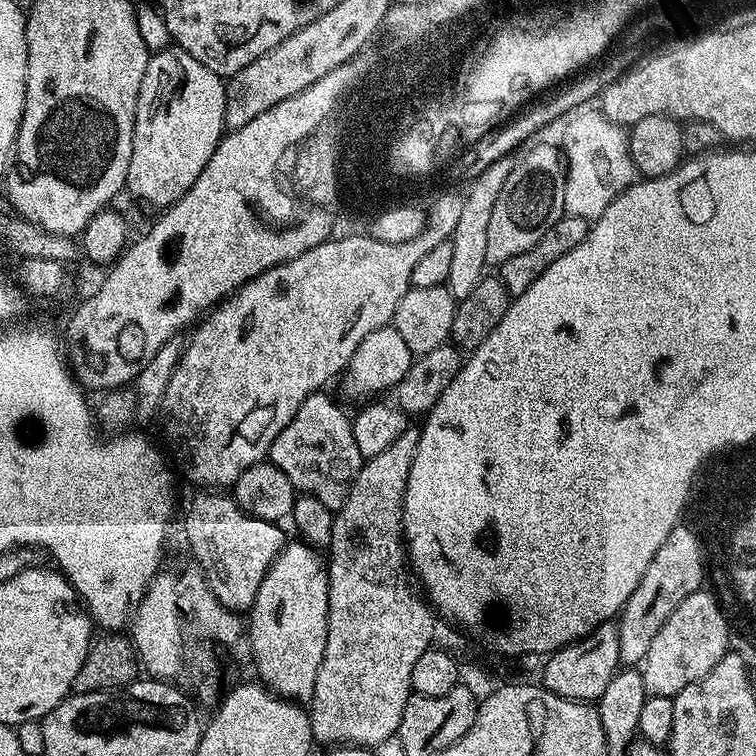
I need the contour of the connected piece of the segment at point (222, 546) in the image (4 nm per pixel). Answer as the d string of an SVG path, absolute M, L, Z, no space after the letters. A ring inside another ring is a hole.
M204 490L201 493L201 496L193 498L184 516L188 548L200 563L197 564L199 571L204 573L204 581L214 598L218 598L218 602L231 612L247 613L256 601L262 578L268 573L274 558L284 549L286 537L279 523L248 515L231 495L220 490Z

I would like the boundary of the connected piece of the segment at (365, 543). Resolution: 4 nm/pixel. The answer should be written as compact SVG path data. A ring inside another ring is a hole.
M409 426L394 442L394 446L386 446L382 454L370 456L365 459L361 472L354 478L353 485L350 486L349 496L345 504L334 512L332 517L332 542L330 553L332 557L327 557L326 567L328 569L328 633L326 634L326 654L322 654L322 666L318 666L318 678L314 682L314 694L310 701L310 715L312 717L311 730L313 739L323 746L353 746L375 748L377 745L395 735L400 729L402 722L402 710L406 710L406 702L414 694L412 691L412 675L414 674L414 662L422 658L422 654L427 648L433 647L436 636L437 613L434 611L427 599L414 587L410 579L410 565L406 559L406 541L404 539L404 491L406 482L410 474L412 459L418 446L420 428Z

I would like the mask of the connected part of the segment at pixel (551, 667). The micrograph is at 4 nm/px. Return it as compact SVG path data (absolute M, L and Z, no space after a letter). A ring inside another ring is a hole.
M604 621L591 635L551 653L545 659L547 662L542 670L541 685L548 692L558 694L559 697L566 697L568 700L581 700L584 703L596 702L604 694L606 686L620 666L618 628L617 623Z

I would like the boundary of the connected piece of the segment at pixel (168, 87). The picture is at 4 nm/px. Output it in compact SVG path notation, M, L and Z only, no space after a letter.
M178 46L153 51L148 57L146 74L138 90L134 118L134 138L130 166L126 174L126 192L152 208L167 210L183 198L202 174L206 162L226 135L226 84L214 70L202 66L198 58Z

